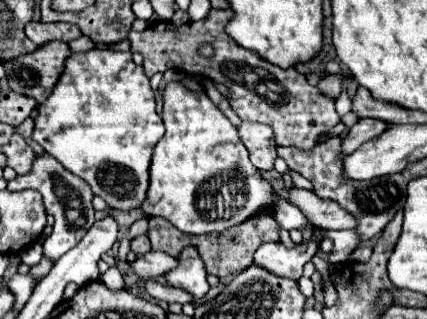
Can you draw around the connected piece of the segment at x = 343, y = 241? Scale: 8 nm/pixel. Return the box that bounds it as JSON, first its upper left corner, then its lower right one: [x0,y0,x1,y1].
[318,229,360,264]

